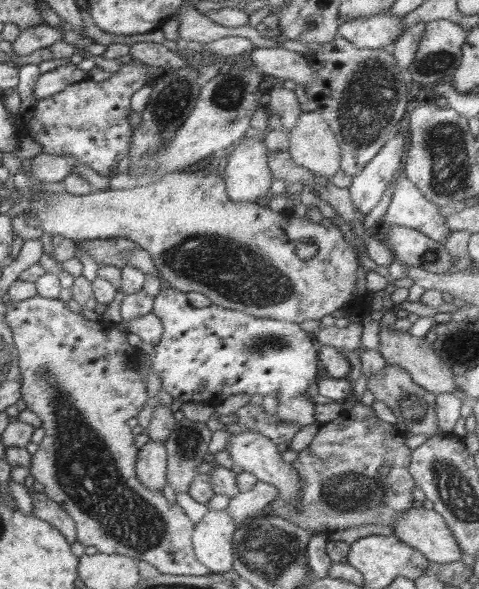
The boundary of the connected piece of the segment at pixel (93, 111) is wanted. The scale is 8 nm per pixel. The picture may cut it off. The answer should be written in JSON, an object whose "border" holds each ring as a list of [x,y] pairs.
{"border":[[[134,63],[122,64],[118,71],[106,81],[91,79],[68,85],[60,93],[37,101],[33,111],[33,123],[25,127],[26,135],[42,146],[42,151],[58,155],[70,161],[70,174],[78,174],[75,168],[81,164],[100,175],[112,177],[116,167],[123,166],[130,150],[132,127],[128,124],[131,98],[145,84],[153,82],[155,74],[151,68]]]}

